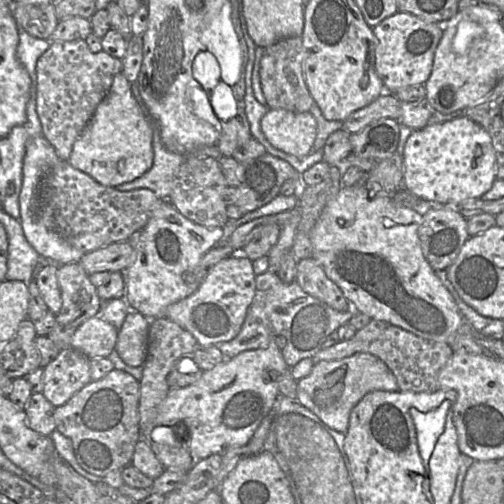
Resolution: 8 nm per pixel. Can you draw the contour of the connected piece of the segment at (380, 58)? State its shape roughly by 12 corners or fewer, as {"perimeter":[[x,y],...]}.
{"perimeter":[[398,11],[373,27],[386,92],[425,84],[442,23]]}

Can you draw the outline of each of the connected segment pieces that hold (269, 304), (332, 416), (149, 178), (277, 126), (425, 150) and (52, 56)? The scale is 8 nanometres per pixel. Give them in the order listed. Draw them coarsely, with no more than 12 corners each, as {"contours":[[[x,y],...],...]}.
{"contours":[[[268,270],[225,358],[284,336],[289,367],[312,358],[348,323],[338,311]],[[381,359],[315,363],[296,400],[345,434],[367,393],[398,390]],[[146,115],[153,130],[152,167],[141,177],[115,187],[149,189],[169,200],[174,174],[186,155],[167,150],[160,122]],[[269,109],[268,142],[297,158],[312,153],[317,121],[308,112]],[[467,115],[413,130],[403,187],[438,203],[496,178],[489,133]],[[85,40],[36,64],[44,137],[68,161],[122,62]]]}

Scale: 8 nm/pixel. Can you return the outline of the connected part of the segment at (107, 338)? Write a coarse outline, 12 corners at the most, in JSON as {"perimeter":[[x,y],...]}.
{"perimeter":[[96,315],[76,329],[70,347],[90,359],[116,348],[116,327]]}

